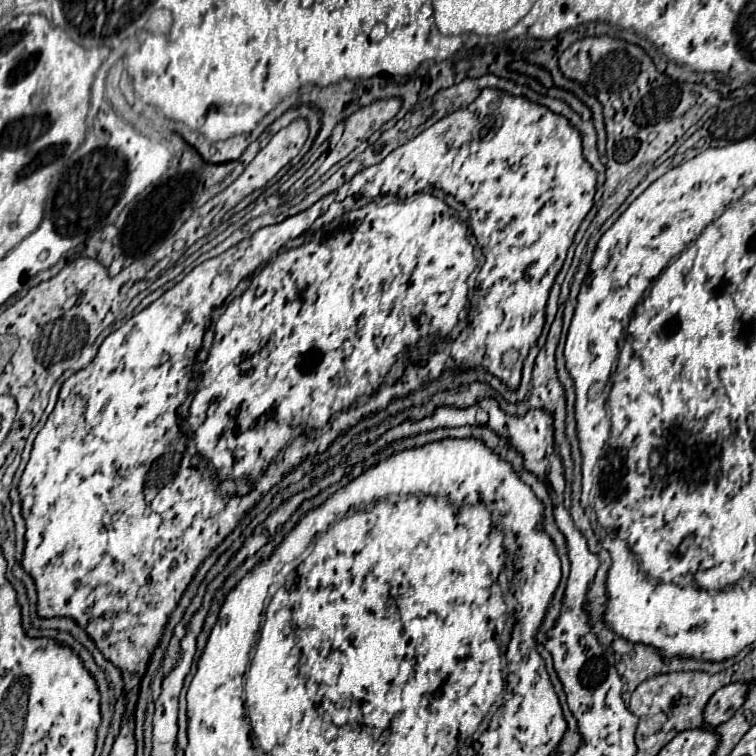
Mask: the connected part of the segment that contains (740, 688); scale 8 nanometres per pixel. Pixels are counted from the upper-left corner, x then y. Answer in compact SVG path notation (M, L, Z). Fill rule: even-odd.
M735 683L725 685L705 705L703 721L707 721L709 727L717 727L717 725L729 721L733 717L733 713L741 707L745 695L747 695L747 685L735 685Z

